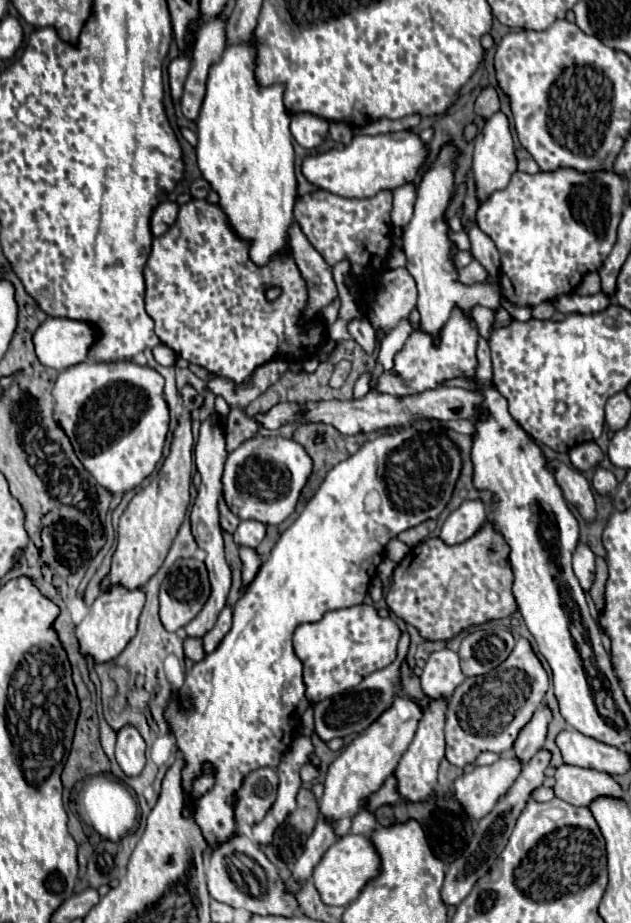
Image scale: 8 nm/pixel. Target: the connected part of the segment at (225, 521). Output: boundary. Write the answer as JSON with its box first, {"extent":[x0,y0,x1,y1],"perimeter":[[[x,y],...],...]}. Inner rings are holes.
{"extent":[218,498,240,532],"perimeter":[[[224,498],[218,500],[218,510],[220,510],[220,526],[222,526],[222,530],[226,530],[226,532],[234,532],[236,526],[240,524],[240,518],[234,516],[234,514],[230,512],[230,508],[226,506]]]}

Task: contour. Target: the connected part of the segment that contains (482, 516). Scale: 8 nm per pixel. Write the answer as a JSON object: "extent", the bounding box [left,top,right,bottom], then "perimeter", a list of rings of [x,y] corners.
{"extent":[440,500,486,544],"perimeter":[[[464,500],[444,522],[440,538],[446,544],[460,544],[474,536],[486,522],[486,506],[482,500]]]}

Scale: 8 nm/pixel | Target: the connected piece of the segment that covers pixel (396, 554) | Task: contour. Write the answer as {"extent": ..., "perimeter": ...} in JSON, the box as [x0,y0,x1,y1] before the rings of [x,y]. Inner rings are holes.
{"extent":[386,538,410,562],"perimeter":[[[394,538],[394,540],[390,540],[390,544],[386,546],[386,556],[388,556],[390,560],[394,560],[394,562],[400,562],[400,560],[406,556],[408,550],[410,550],[410,548],[408,548],[406,544],[402,544],[398,538]]]}

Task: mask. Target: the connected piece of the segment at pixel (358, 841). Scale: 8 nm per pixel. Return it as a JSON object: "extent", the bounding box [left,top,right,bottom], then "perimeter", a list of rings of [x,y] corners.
{"extent":[314,834,380,906],"perimeter":[[[346,834],[338,842],[330,846],[320,864],[314,868],[314,884],[322,896],[322,900],[330,906],[348,906],[360,890],[380,874],[380,856],[370,842],[370,836],[362,834]]]}

